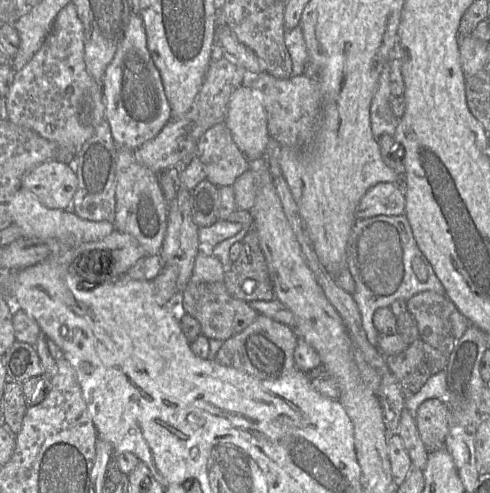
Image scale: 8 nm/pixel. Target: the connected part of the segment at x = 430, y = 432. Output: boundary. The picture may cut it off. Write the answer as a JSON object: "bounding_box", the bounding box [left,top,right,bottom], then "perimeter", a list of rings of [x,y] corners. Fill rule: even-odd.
{"bounding_box":[415,398,449,451],"perimeter":[[[431,398],[421,403],[415,414],[419,436],[428,451],[444,445],[449,430],[449,408],[444,400]]]}

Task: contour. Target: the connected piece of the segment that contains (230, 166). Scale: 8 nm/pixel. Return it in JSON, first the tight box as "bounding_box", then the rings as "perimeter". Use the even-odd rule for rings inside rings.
{"bounding_box":[196,120,250,187],"perimeter":[[[224,120],[199,138],[196,156],[203,164],[205,179],[217,187],[232,186],[240,175],[250,169],[250,162],[234,142]]]}

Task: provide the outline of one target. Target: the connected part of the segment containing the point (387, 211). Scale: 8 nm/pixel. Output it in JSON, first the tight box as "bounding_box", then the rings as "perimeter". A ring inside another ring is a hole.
{"bounding_box":[356,183,405,220],"perimeter":[[[378,183],[370,188],[356,209],[357,220],[379,215],[402,215],[405,211],[403,186],[397,183]]]}

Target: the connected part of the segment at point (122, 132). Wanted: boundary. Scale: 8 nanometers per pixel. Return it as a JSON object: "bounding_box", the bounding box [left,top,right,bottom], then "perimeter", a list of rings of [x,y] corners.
{"bounding_box":[102,11,172,150],"perimeter":[[[131,11],[124,36],[102,80],[105,118],[118,148],[136,150],[153,139],[171,119],[172,111],[164,86],[147,46],[139,13]]]}

